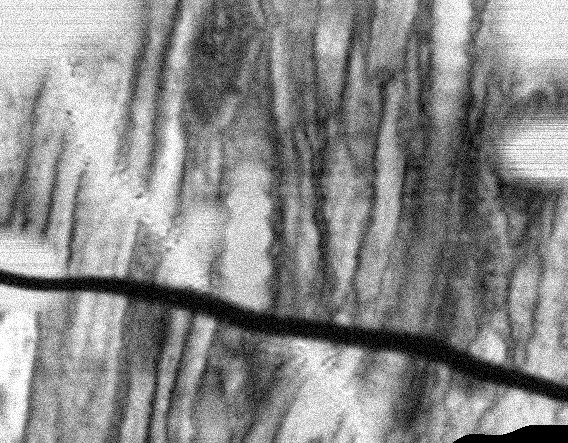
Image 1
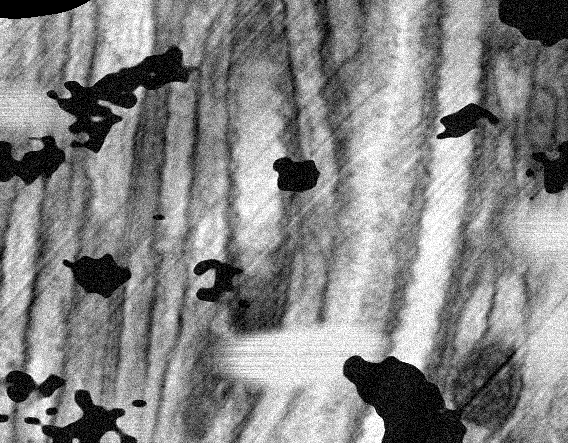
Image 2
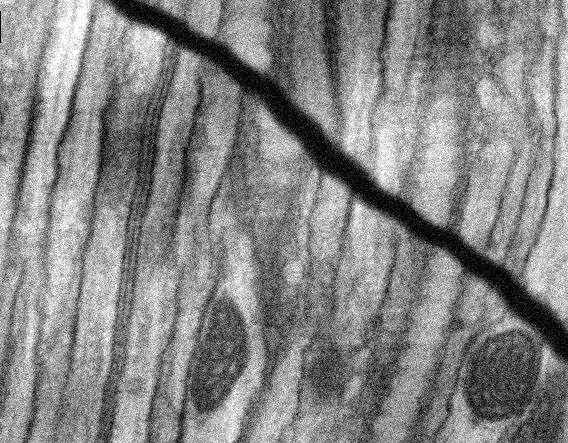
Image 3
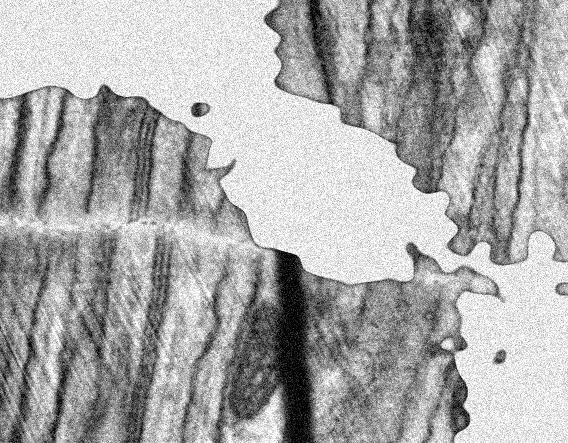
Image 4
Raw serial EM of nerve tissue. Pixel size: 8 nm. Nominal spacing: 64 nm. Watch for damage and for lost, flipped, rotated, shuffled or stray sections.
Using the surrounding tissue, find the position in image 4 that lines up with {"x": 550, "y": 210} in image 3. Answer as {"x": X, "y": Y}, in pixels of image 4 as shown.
{"x": 523, "y": 200}

